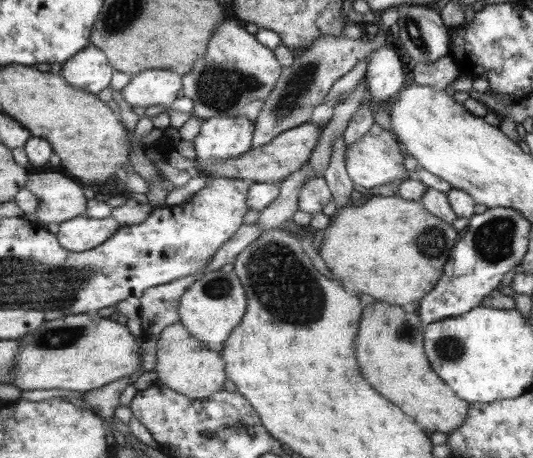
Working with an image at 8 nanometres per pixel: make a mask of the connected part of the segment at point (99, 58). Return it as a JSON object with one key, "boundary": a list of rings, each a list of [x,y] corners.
{"boundary":[[[90,44],[64,62],[61,71],[68,84],[98,94],[111,84],[115,68],[103,49]]]}

